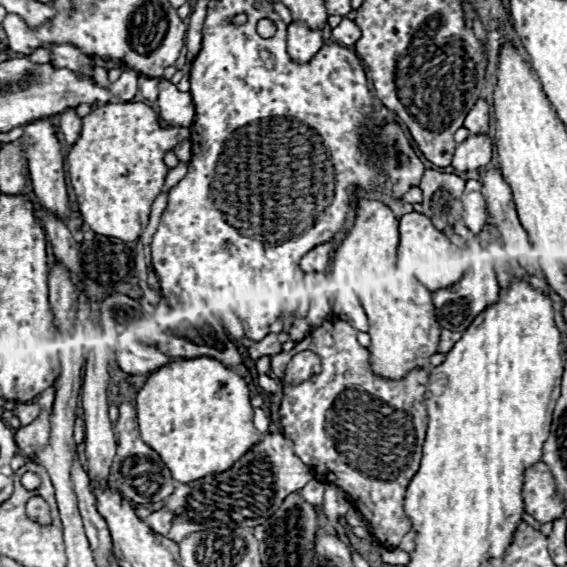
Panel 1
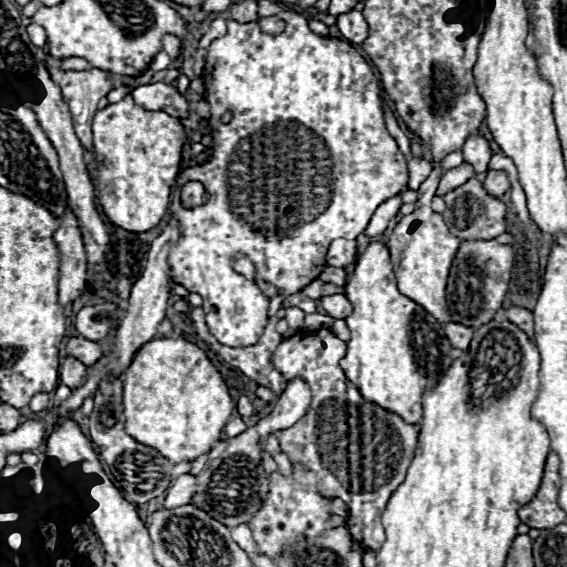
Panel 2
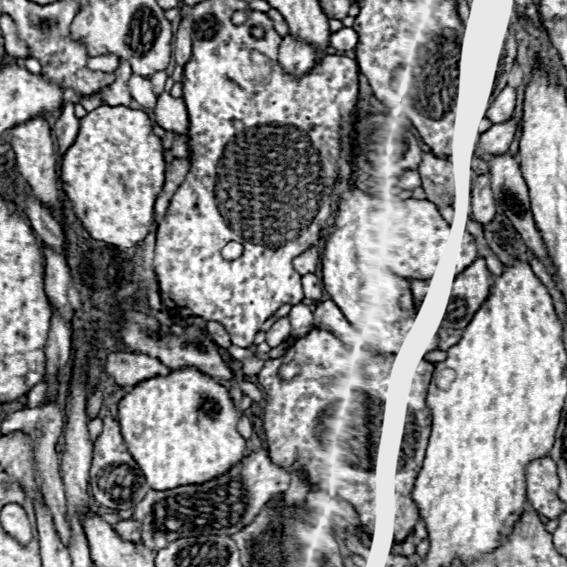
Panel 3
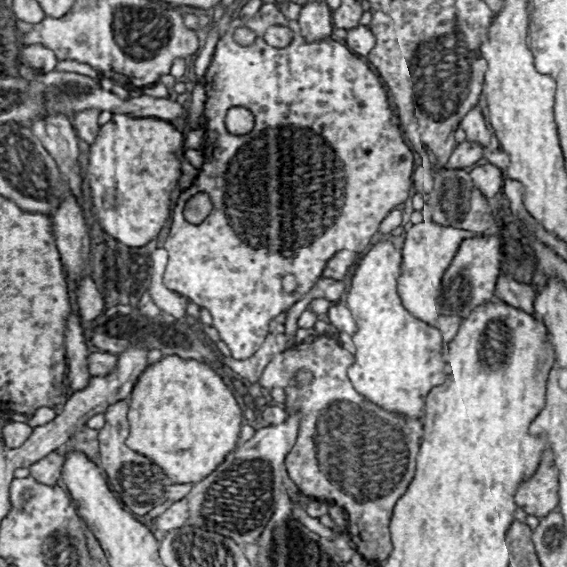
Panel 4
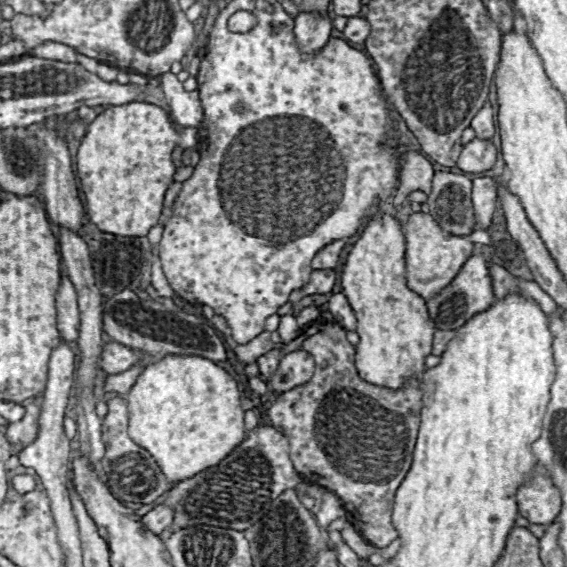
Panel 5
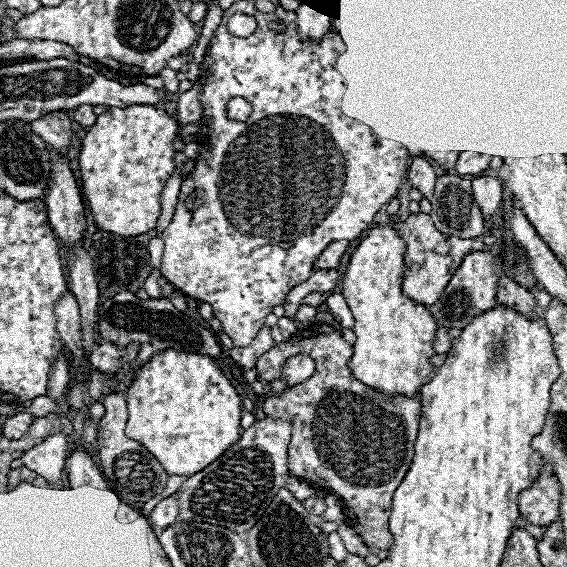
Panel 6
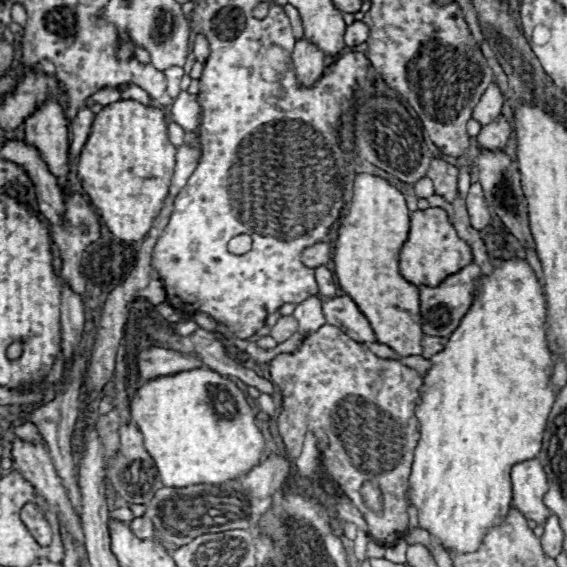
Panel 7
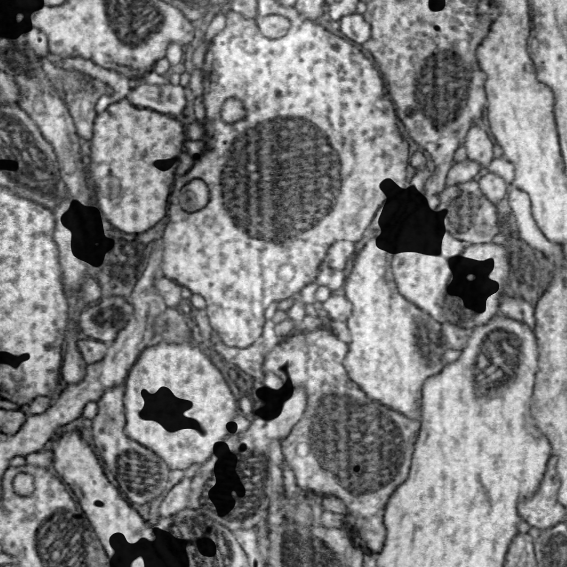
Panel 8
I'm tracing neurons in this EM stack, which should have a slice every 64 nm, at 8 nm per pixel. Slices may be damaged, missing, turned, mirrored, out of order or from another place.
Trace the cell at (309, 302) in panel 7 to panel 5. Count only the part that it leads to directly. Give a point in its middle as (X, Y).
(308, 316)

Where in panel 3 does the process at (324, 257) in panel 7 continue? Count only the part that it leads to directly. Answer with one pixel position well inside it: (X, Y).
(308, 262)

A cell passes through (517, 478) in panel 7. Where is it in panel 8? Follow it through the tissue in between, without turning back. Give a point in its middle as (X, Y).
(541, 509)

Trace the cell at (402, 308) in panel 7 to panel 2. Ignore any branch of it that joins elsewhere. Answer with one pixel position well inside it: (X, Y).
(398, 352)

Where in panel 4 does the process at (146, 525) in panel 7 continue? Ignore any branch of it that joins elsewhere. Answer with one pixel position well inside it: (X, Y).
(175, 517)

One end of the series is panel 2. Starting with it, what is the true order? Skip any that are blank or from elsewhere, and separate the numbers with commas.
2, 8, 4, 6, 5, 1, 3, 7

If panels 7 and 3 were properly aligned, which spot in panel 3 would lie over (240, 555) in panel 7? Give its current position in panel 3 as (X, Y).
(225, 560)

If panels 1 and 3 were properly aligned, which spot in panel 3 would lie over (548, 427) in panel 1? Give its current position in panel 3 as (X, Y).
(555, 423)

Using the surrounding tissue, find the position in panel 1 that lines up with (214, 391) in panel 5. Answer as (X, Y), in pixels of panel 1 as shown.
(222, 390)

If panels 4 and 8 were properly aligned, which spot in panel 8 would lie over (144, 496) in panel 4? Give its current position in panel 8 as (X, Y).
(141, 486)

